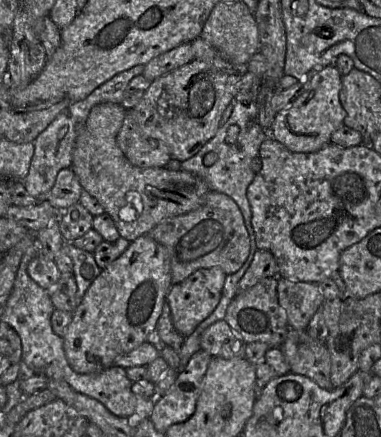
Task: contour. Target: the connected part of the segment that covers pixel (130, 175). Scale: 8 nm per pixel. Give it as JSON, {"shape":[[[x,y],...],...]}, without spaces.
{"shape":[[[101,103],[91,109],[76,138],[71,169],[82,188],[111,216],[120,236],[132,242],[151,233],[165,219],[198,209],[209,188],[202,179],[184,170],[132,165],[117,144],[126,111],[116,103]]]}

